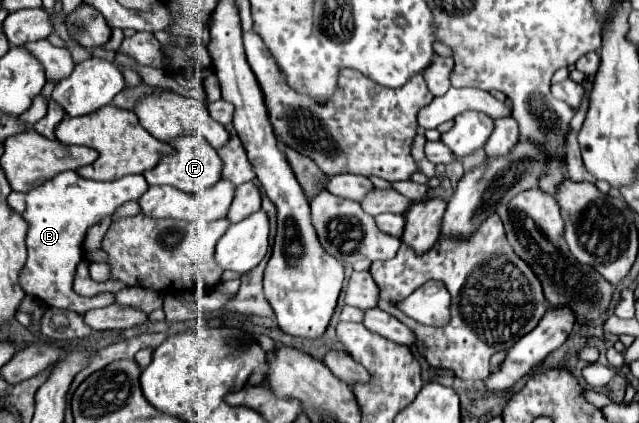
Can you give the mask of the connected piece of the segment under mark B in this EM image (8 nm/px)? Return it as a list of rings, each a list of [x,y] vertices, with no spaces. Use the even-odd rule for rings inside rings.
[[[69,170],[69,172],[61,172],[57,178],[45,182],[45,184],[29,190],[25,194],[27,208],[23,212],[23,218],[29,226],[29,230],[27,230],[27,262],[25,262],[25,268],[21,270],[21,278],[19,278],[21,288],[25,290],[25,294],[39,298],[47,306],[73,310],[77,314],[85,314],[87,310],[109,306],[113,302],[113,296],[109,296],[109,292],[97,294],[93,298],[85,298],[85,296],[79,296],[79,294],[73,292],[75,268],[83,260],[83,238],[85,238],[85,234],[91,226],[95,226],[101,220],[105,220],[107,216],[111,216],[125,202],[139,200],[145,194],[147,188],[149,188],[149,184],[145,182],[143,176],[123,176],[123,178],[113,180],[113,182],[97,182],[97,180],[81,178],[77,172]]]

